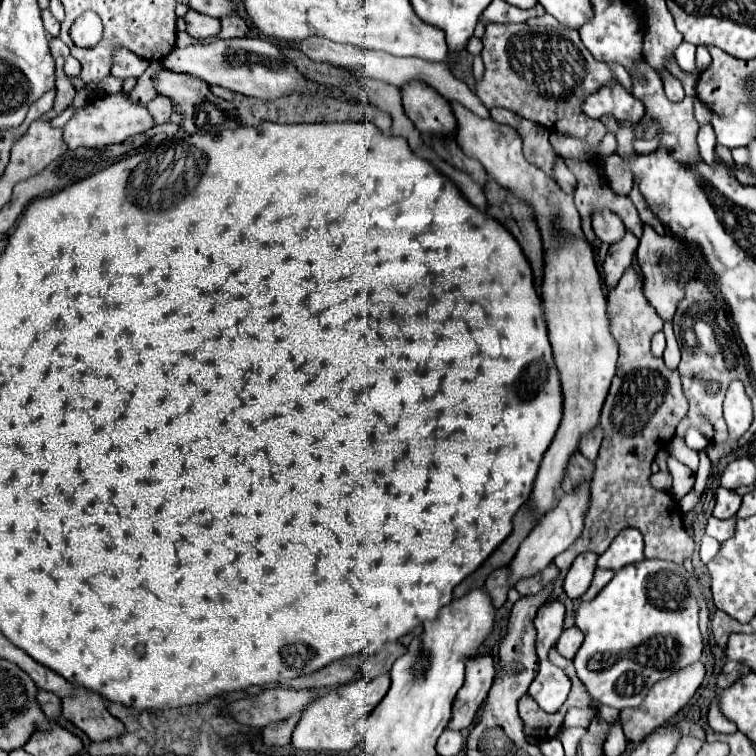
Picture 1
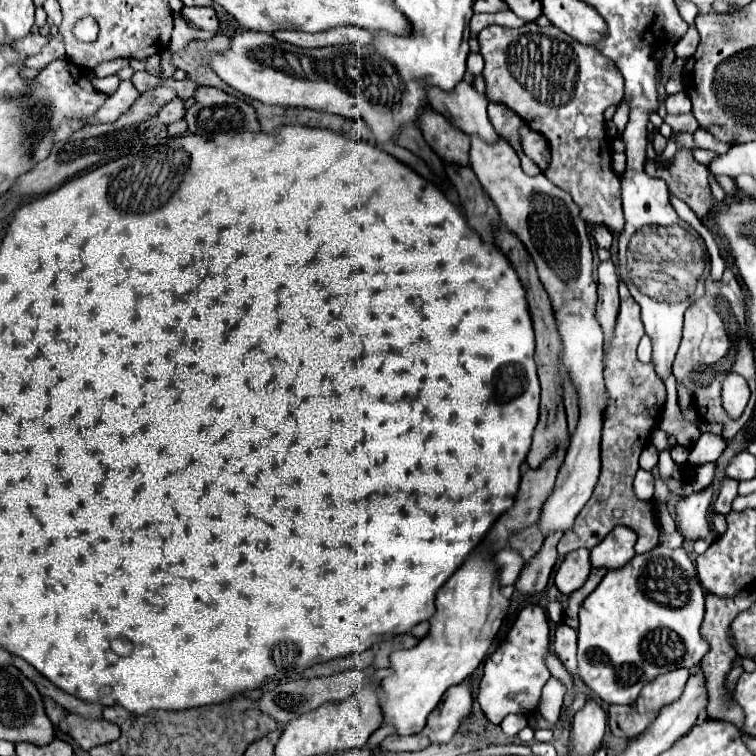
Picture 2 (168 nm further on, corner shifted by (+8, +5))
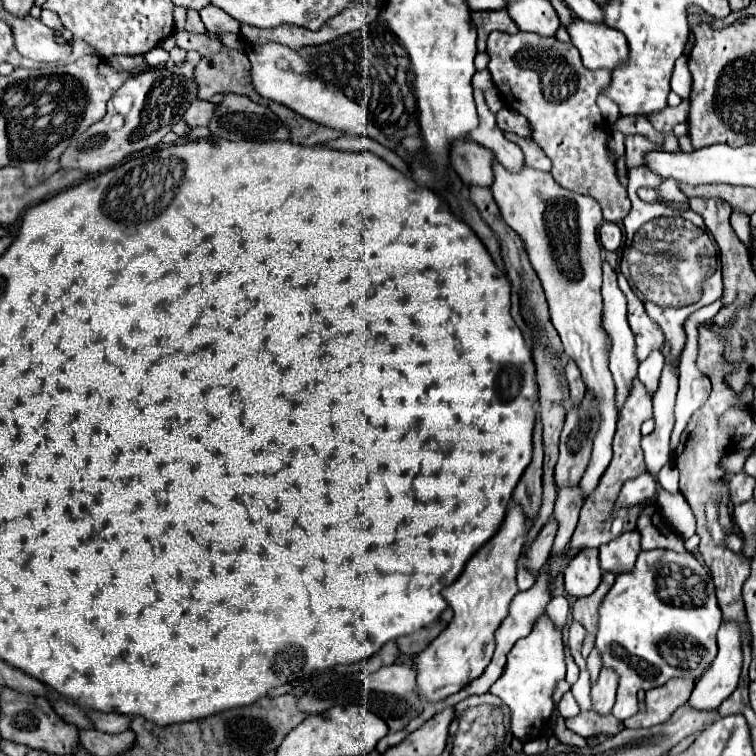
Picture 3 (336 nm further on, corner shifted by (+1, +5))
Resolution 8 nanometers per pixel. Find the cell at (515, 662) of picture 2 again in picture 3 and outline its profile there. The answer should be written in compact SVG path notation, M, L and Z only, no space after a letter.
M543 614L533 626L531 634L527 638L521 638L507 654L507 664L503 674L489 690L511 708L513 712L511 732L517 740L529 742L541 736L541 730L547 726L555 708L553 690L557 682L563 678L565 678L565 656L563 656L561 632L547 618L547 614Z

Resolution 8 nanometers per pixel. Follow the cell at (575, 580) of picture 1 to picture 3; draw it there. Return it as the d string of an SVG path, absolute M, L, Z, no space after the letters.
M585 548L565 568L565 590L575 598L589 596L599 586L601 576L603 570L599 566L599 550Z

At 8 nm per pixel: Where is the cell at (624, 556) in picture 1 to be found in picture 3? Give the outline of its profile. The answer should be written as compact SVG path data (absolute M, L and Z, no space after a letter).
M637 530L633 532L625 532L621 534L617 540L611 540L609 544L603 544L599 548L599 558L601 558L601 568L605 572L613 572L613 574L623 574L623 572L631 572L637 560L637 554L641 552L641 544L639 544L641 536Z

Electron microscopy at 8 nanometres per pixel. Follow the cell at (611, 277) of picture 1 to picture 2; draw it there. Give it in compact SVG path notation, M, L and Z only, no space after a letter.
M604 260L598 264L598 322L602 322L602 330L606 336L606 344L612 338L614 320L618 314L618 272L612 260Z

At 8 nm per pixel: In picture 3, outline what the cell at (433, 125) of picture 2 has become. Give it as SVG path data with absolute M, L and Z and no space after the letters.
M457 140L451 148L451 166L469 186L485 186L493 184L493 160L495 154L471 140Z

